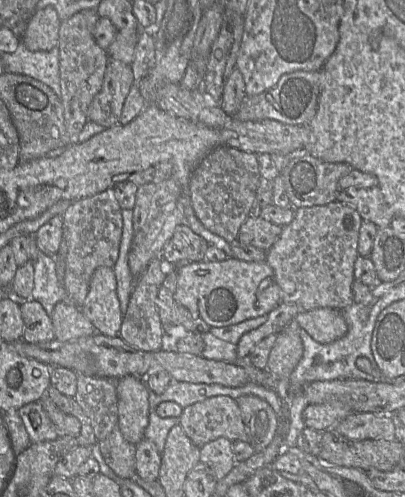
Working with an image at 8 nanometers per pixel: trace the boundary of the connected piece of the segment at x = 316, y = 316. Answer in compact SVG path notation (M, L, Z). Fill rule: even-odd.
M315 308L299 312L295 320L320 344L329 344L338 340L348 331L342 310Z

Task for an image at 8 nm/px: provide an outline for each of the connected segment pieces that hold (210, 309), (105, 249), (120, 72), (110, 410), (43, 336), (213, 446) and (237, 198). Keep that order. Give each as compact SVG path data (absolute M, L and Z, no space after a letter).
M234 257L223 261L198 261L182 264L178 269L175 300L186 307L194 316L202 318L212 327L223 327L244 320L267 315L281 303L281 290L276 282L274 271L267 261L246 262Z
M110 188L74 201L63 214L63 239L55 256L64 259L63 286L69 300L79 308L87 296L94 271L102 266L113 268L118 259L123 233L121 211L114 188Z
M110 59L102 88L89 106L88 119L106 128L119 124L125 99L135 84L131 65Z
M78 374L73 398L89 418L98 441L104 440L118 426L117 380Z
M22 300L21 315L24 322L22 339L29 343L46 342L55 339L51 317L36 300Z
M217 438L200 449L200 462L206 464L218 481L225 478L236 464L232 452L232 442L227 438Z
M222 144L211 150L192 172L189 181L195 215L212 233L228 243L238 239L241 225L253 213L261 179L257 154Z

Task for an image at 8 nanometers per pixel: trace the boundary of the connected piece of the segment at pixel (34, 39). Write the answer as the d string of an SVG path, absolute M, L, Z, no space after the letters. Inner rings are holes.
M53 7L37 9L27 24L21 42L32 52L49 51L57 47L60 24Z

